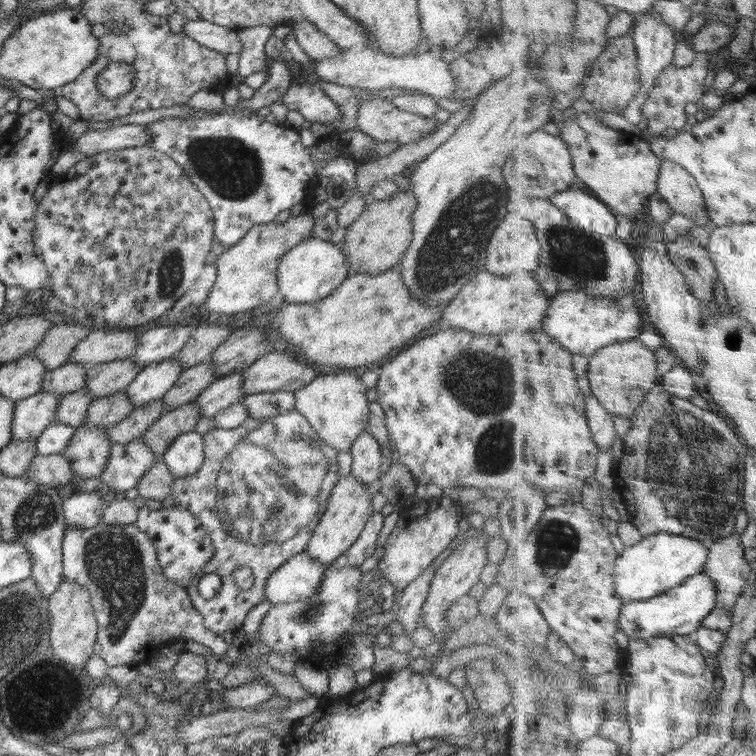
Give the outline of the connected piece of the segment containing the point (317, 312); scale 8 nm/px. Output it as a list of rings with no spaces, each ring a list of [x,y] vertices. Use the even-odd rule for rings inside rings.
[[[395,267],[384,272],[371,274],[350,274],[346,280],[330,295],[318,302],[296,304],[281,301],[283,306],[274,315],[275,327],[282,338],[294,345],[298,356],[318,365],[344,367],[348,371],[368,362],[376,362],[388,356],[394,356],[399,350],[409,348],[418,340],[418,334],[430,328],[436,320],[441,320],[441,312],[446,304],[425,305],[412,298],[404,286],[399,270]]]

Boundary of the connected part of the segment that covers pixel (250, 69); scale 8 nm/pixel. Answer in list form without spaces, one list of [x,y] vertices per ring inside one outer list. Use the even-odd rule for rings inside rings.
[[[258,25],[246,27],[237,31],[239,39],[243,44],[240,51],[240,68],[238,74],[232,75],[229,82],[224,86],[223,92],[229,88],[237,88],[244,83],[244,78],[254,73],[266,71],[266,53],[264,45],[273,33],[273,29],[268,25]]]

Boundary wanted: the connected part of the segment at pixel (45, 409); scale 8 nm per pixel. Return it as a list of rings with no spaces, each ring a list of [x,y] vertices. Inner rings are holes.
[[[40,391],[26,399],[18,400],[14,406],[11,439],[13,441],[36,440],[56,420],[56,409],[60,395]]]

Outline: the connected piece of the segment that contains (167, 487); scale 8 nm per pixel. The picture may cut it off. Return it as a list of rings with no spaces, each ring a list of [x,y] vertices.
[[[160,458],[138,482],[138,494],[145,499],[152,498],[152,500],[162,501],[166,496],[172,494],[174,480],[168,466]]]

